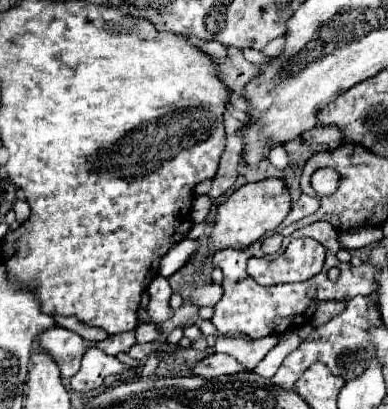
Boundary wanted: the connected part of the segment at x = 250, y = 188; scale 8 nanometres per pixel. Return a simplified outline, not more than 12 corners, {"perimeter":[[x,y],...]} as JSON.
{"perimeter":[[283,179],[239,187],[217,207],[211,251],[247,249],[291,211]]}

